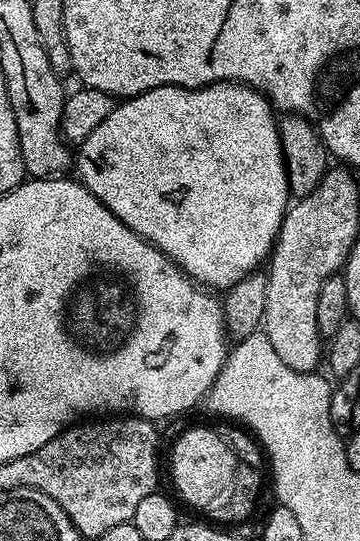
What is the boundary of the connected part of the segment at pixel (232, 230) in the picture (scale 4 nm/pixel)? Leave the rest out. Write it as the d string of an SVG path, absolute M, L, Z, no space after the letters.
M212 82L208 86L197 86L195 88L191 86L159 86L153 90L148 90L144 94L140 94L136 98L123 99L119 104L113 105L110 116L106 116L106 120L102 120L102 124L98 124L98 128L94 128L94 132L90 132L90 136L86 136L86 140L79 143L78 149L74 154L74 170L80 173L77 175L79 181L84 183L84 187L86 187L95 198L102 200L102 204L106 204L106 208L110 208L110 212L114 212L114 216L118 220L122 220L122 224L126 224L126 228L130 228L138 237L146 239L148 243L160 250L165 256L171 258L193 282L199 282L201 286L211 288L216 292L227 292L232 286L238 284L240 280L252 271L259 271L261 269L262 263L271 255L272 247L276 245L276 237L280 231L284 213L287 212L290 205L288 177L286 176L286 168L284 167L284 145L280 143L278 118L274 113L274 107L271 101L265 98L259 90L254 90L251 86L245 86L243 82Z

